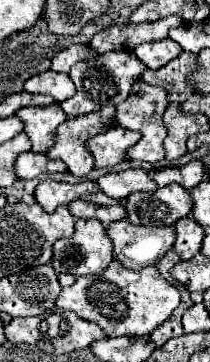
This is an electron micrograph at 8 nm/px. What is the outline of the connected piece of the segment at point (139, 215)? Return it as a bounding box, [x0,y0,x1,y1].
[124,185,192,227]

